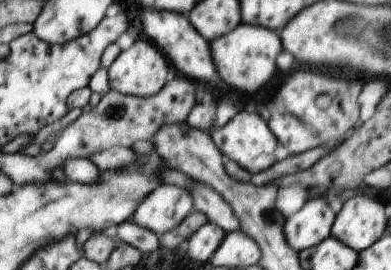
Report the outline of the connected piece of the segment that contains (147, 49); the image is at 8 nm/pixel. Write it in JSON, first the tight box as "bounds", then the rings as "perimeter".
{"bounds":[107,40,168,97],"perimeter":[[[135,40],[128,49],[120,51],[118,57],[107,69],[110,89],[124,95],[138,97],[150,97],[157,94],[166,84],[166,75],[168,75],[168,65],[164,57],[152,45],[142,43],[142,40]]]}

